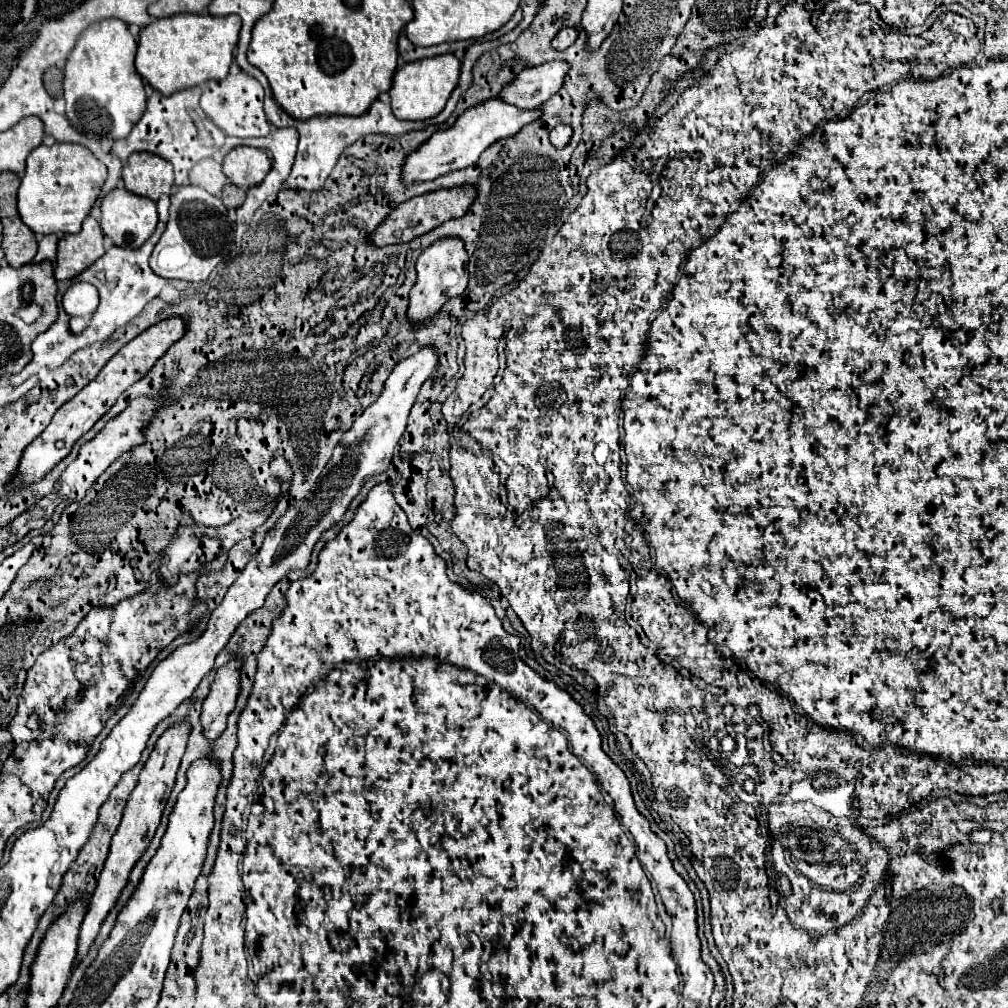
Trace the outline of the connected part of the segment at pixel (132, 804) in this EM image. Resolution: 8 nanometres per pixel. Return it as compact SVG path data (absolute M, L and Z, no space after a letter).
M177 723L171 729L167 729L159 737L159 741L155 743L153 753L149 755L147 763L141 769L139 783L133 789L133 793L129 795L129 799L127 799L127 805L125 805L125 811L123 811L123 819L121 819L121 823L119 823L119 827L117 827L117 831L115 831L115 835L111 839L111 847L109 847L109 855L107 855L105 867L103 867L103 871L101 871L101 875L97 879L97 887L93 891L93 897L89 901L89 909L87 909L85 919L81 923L81 931L79 931L79 939L77 939L77 955L75 955L75 961L73 961L73 969L87 955L89 947L93 945L93 939L99 933L101 923L105 921L105 915L115 907L115 903L117 903L125 883L129 881L129 871L133 869L137 859L141 859L141 855L145 853L145 847L151 843L151 839L155 835L155 829L157 829L159 819L163 815L167 797L169 797L169 793L171 793L171 789L175 785L175 775L177 775L179 761L183 757L185 745L187 745L189 729L191 727L187 723Z

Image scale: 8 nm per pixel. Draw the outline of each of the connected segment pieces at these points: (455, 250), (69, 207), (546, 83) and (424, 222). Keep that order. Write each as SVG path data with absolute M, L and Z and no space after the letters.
M445 237L439 239L437 243L431 243L417 259L417 281L409 293L409 319L413 323L421 323L429 317L433 317L441 305L463 293L467 287L467 251L465 251L465 243L461 243L461 239L457 237Z
M55 143L51 147L39 145L27 157L27 169L19 187L19 215L23 223L35 233L79 233L83 219L89 215L95 199L99 197L101 185L107 177L107 167L83 145L73 143Z
M549 61L539 67L529 67L517 73L513 83L507 83L501 89L499 97L505 99L505 103L513 103L525 109L541 107L541 103L545 103L561 89L567 71L569 65L563 61Z
M463 185L463 187L455 187L455 189L441 189L441 191L425 193L421 197L413 197L413 199L401 203L399 207L395 207L395 211L389 215L389 219L385 219L385 223L379 223L377 229L367 235L367 241L373 243L375 247L385 247L391 243L407 243L407 241L439 227L447 219L465 215L465 211L473 203L473 199L475 199L475 189L471 185Z

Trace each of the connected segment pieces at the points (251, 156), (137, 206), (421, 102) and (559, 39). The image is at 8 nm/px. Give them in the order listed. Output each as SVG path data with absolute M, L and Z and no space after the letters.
M247 145L233 147L223 159L223 173L233 185L241 189L249 189L261 183L269 173L269 169L271 161L267 153L257 147L247 147Z
M113 189L109 191L103 201L101 201L101 229L103 233L117 245L117 247L127 247L127 249L137 249L141 247L149 235L157 227L157 207L155 201L139 195L131 195L127 189Z
M451 53L437 55L437 57L427 57L419 61L411 61L401 65L395 75L393 75L393 85L389 89L391 95L391 109L397 119L407 119L407 121L423 121L431 119L437 113L443 111L451 91L457 85L459 79L459 59Z
M565 27L565 29L561 29L561 31L555 35L553 47L557 47L557 51L565 51L575 39L577 39L577 29Z

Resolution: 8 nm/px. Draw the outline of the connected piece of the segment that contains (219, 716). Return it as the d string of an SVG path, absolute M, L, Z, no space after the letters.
M231 661L225 667L217 669L215 681L211 683L209 695L203 701L201 709L201 727L203 737L217 739L221 731L225 731L227 715L235 707L235 699L239 693L239 661Z

